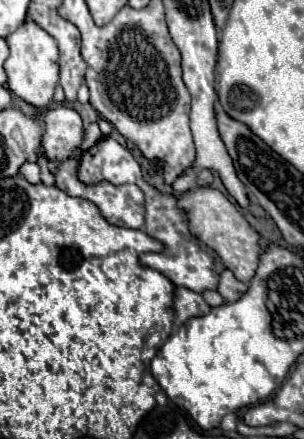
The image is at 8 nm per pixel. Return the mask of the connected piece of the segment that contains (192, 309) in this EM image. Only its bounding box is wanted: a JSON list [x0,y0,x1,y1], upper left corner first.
[175,288,211,330]

